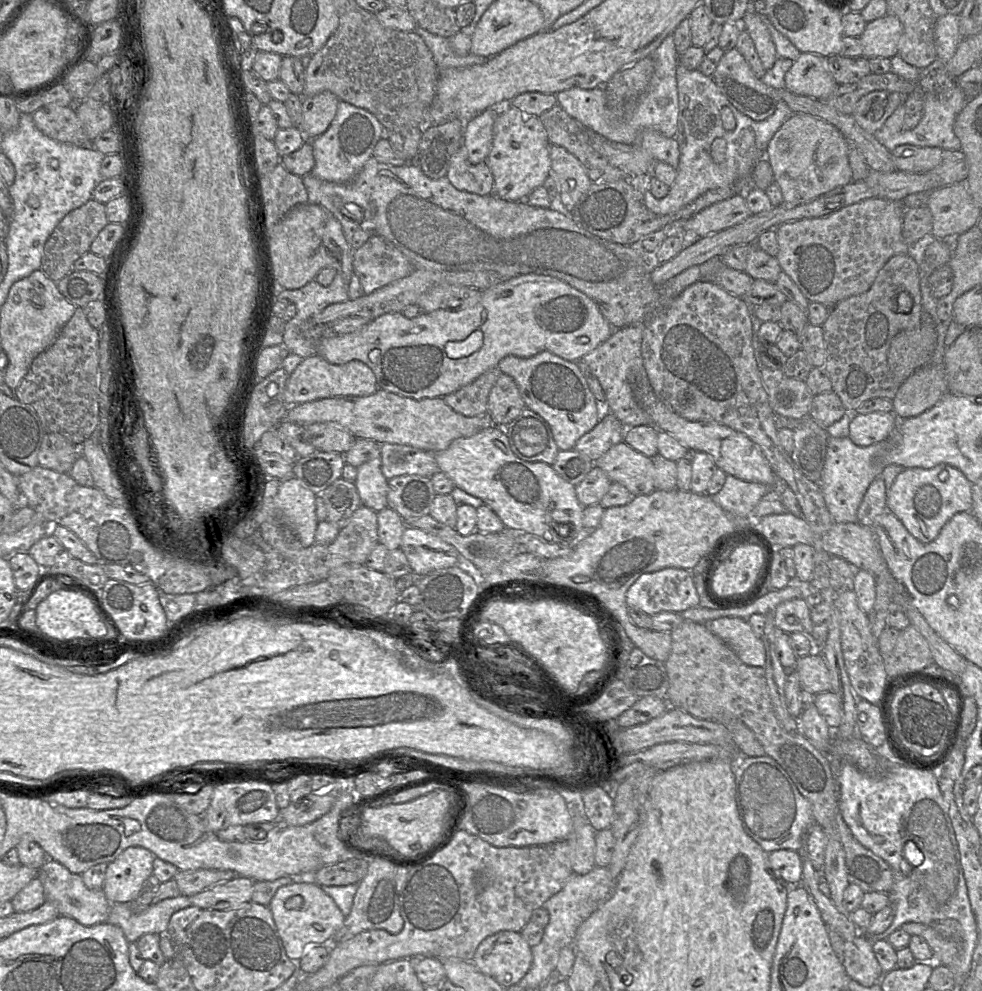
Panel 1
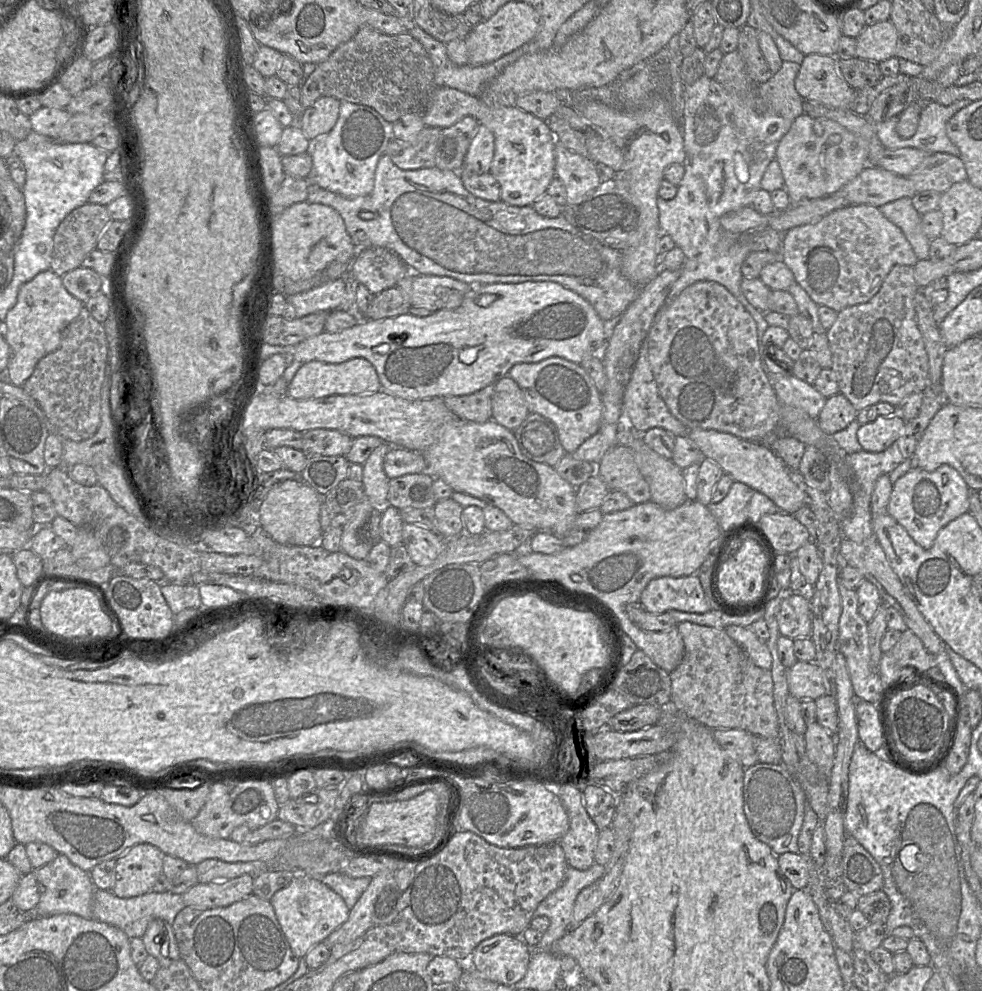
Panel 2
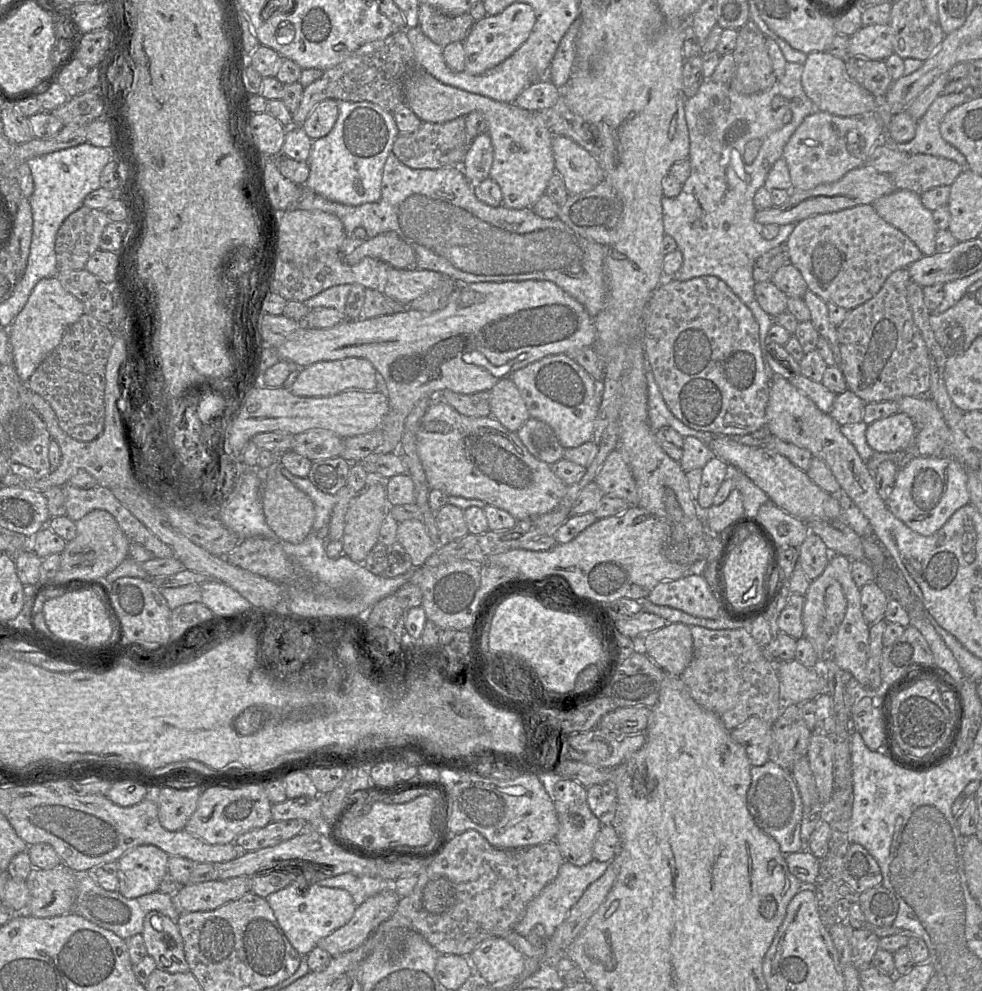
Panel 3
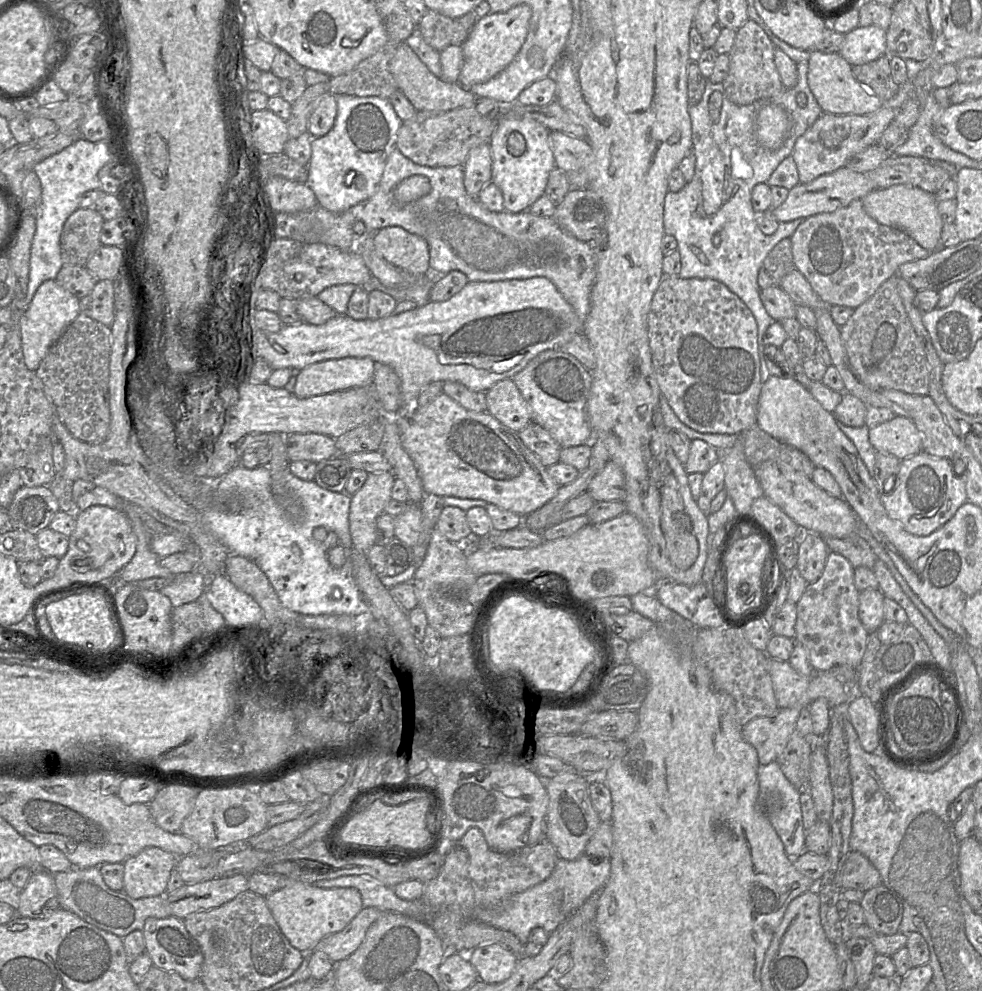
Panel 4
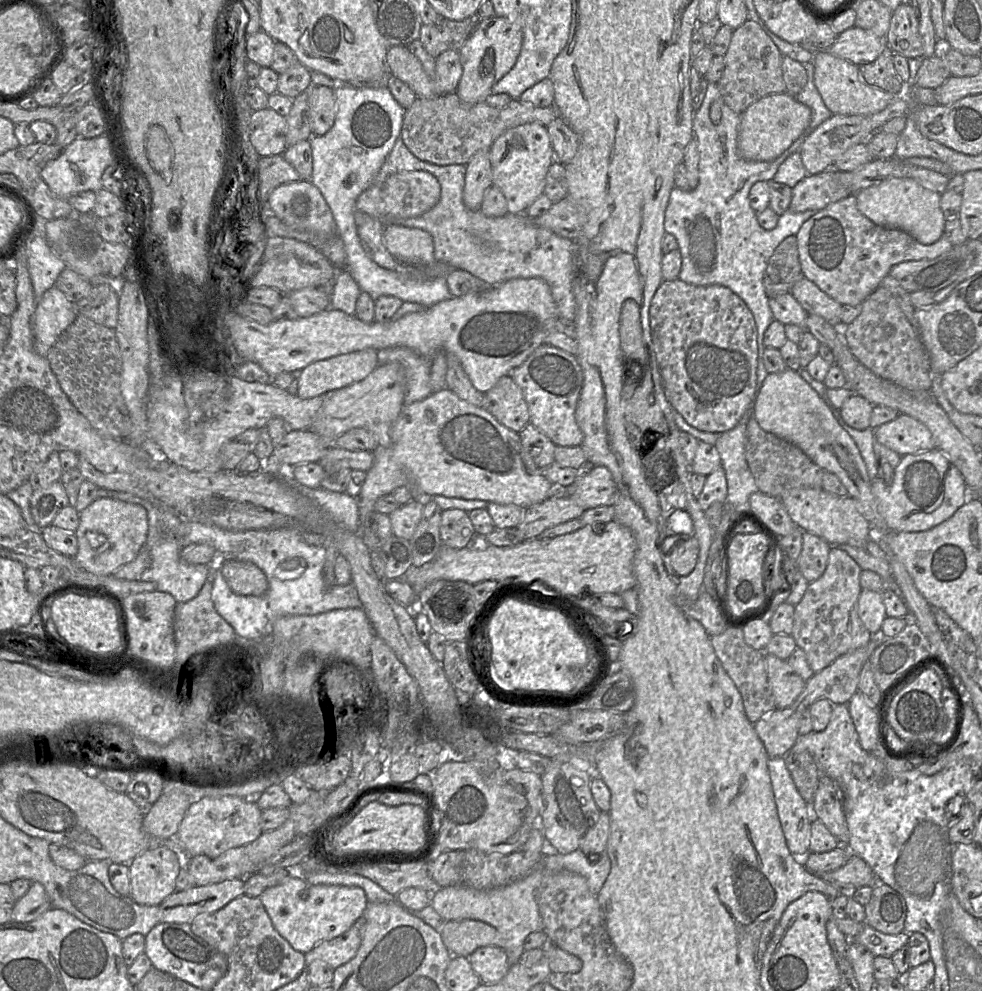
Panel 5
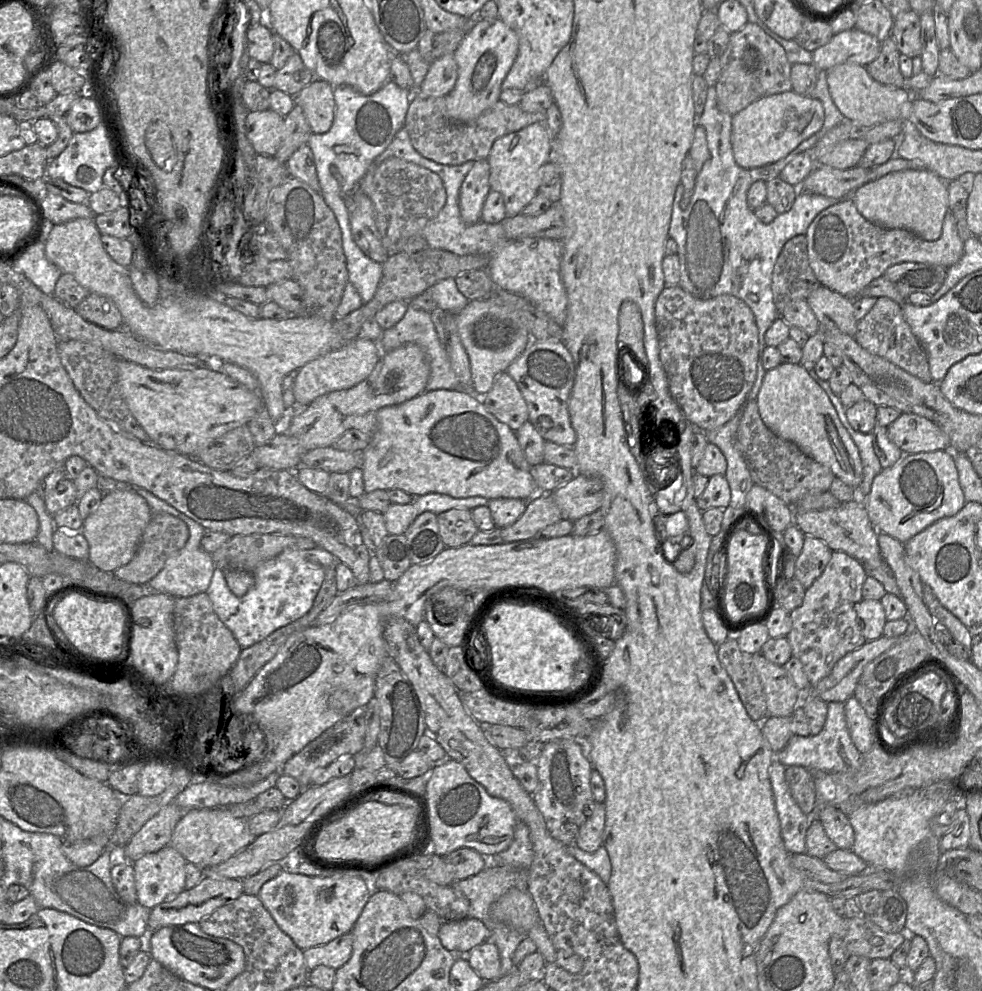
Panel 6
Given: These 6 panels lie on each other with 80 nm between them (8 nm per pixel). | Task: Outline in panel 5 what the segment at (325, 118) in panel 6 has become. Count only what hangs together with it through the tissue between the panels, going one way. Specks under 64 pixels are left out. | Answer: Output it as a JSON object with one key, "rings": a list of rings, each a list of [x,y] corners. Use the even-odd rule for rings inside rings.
{"rings":[[[310,85],[308,91],[309,123],[313,136],[326,134],[334,124],[336,98],[334,89],[327,86]]]}

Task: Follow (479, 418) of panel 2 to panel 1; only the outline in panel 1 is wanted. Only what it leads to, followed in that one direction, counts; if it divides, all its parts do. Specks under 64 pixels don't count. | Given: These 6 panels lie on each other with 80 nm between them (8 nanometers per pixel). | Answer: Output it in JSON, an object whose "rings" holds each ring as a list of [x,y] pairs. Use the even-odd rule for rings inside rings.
{"rings":[[[498,368],[484,372],[472,383],[444,396],[444,402],[452,410],[466,417],[487,413],[488,396],[500,373]]]}

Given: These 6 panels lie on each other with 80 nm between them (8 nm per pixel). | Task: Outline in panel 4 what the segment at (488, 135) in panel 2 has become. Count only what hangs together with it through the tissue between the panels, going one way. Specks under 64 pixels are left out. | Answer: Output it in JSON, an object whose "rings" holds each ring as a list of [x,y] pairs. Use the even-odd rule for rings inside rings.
{"rings":[[[489,143],[472,148],[463,163],[464,187],[467,194],[478,198],[482,188],[492,180],[492,159]]]}

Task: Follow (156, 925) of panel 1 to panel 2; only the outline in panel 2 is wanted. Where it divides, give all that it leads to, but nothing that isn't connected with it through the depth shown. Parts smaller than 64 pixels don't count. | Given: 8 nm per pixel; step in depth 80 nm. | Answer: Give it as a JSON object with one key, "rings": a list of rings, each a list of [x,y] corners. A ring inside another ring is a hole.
{"rings":[[[95,888],[92,897],[92,918],[114,926],[123,931],[129,939],[141,938],[149,923],[154,919],[161,919],[172,924],[176,915],[186,907],[182,894],[171,892],[148,892],[144,895],[132,898],[119,898],[110,890]]]}

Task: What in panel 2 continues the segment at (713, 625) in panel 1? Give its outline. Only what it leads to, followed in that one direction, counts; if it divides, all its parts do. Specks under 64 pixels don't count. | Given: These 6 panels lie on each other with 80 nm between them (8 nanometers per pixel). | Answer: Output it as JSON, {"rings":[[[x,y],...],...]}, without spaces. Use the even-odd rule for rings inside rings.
{"rings":[[[729,625],[724,631],[747,653],[750,660],[762,669],[770,669],[772,657],[766,643],[762,642],[749,627]]]}

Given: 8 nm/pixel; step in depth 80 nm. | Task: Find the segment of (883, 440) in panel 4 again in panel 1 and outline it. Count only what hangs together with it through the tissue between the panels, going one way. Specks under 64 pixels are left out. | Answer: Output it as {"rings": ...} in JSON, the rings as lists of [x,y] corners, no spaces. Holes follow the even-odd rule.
{"rings":[[[892,411],[856,414],[850,422],[848,438],[857,446],[870,446],[888,439],[897,423],[898,418]]]}

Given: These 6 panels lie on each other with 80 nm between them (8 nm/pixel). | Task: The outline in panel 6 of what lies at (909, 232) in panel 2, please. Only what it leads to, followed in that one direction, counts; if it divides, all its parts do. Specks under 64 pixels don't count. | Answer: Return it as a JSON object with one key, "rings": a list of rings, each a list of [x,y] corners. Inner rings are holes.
{"rings":[[[907,169],[890,172],[867,182],[852,193],[858,212],[869,222],[884,228],[906,229],[927,241],[935,241],[942,234],[943,222],[948,211],[947,183],[927,169]]]}

